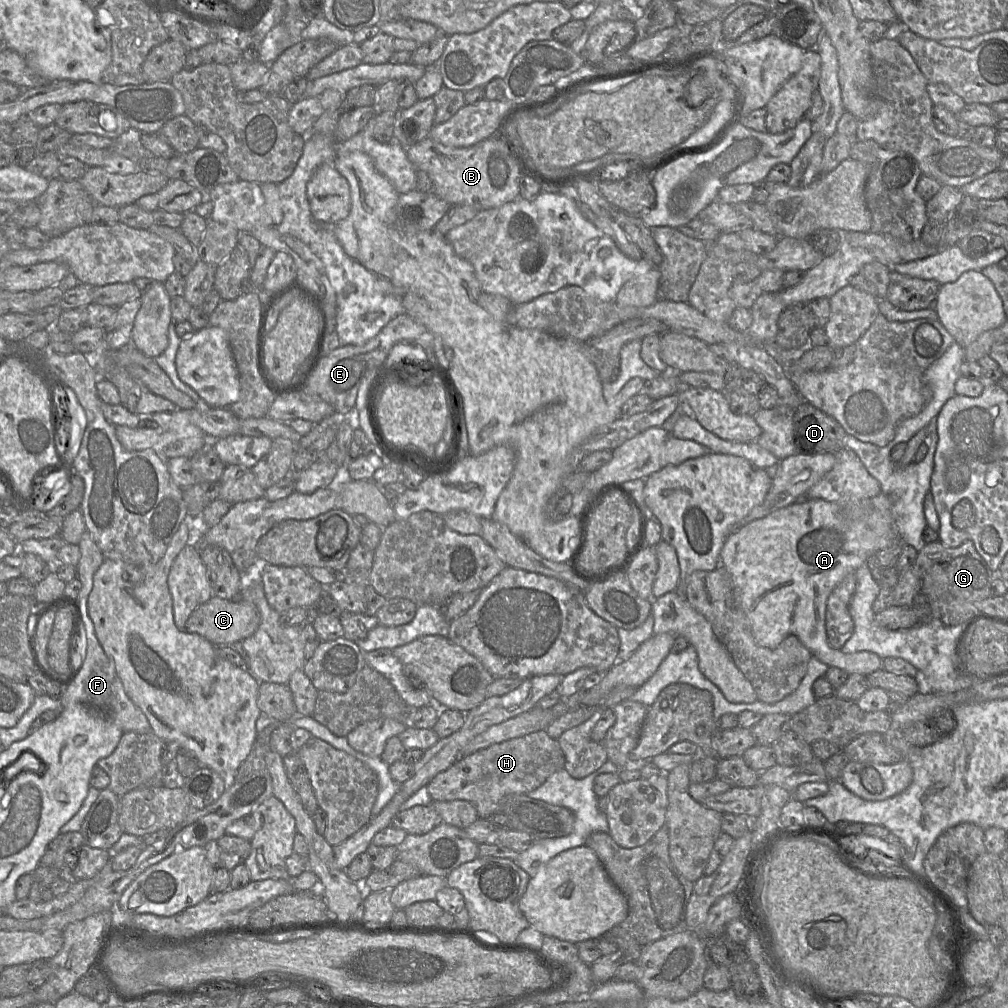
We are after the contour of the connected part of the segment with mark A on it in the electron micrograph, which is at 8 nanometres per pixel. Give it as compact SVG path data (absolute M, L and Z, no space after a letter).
M883 493L853 502L845 508L821 498L801 499L762 518L752 520L728 535L720 553L720 566L724 567L732 578L737 601L750 623L758 645L775 648L785 637L795 635L811 651L812 656L829 667L841 668L848 674L862 675L882 668L883 659L876 653L843 653L832 648L827 640L825 613L830 593L843 578L856 572L873 554L889 547L899 538L891 509L892 500Z

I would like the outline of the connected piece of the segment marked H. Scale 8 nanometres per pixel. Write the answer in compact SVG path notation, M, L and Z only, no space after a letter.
M538 730L524 736L492 744L456 761L446 770L437 774L427 785L433 801L467 800L471 802L480 819L488 819L498 808L500 800L508 794L527 794L556 771L564 768L565 757L558 741L551 738L546 730Z

